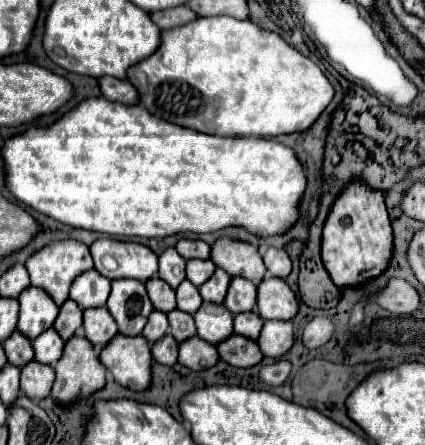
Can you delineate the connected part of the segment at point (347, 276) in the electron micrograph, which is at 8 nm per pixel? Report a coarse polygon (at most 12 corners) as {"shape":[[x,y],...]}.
{"shape":[[351,183],[325,221],[337,287],[363,287],[393,255],[383,193]]}

